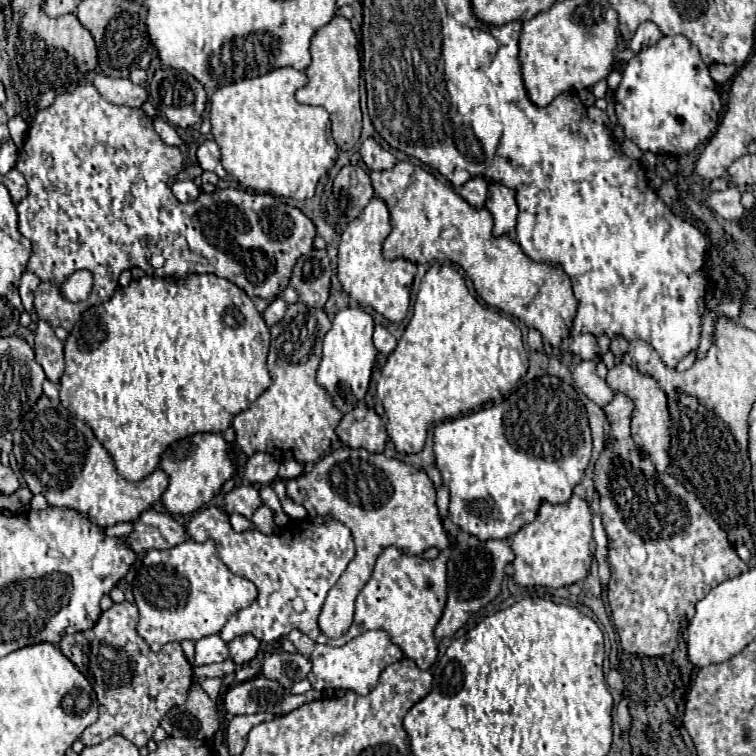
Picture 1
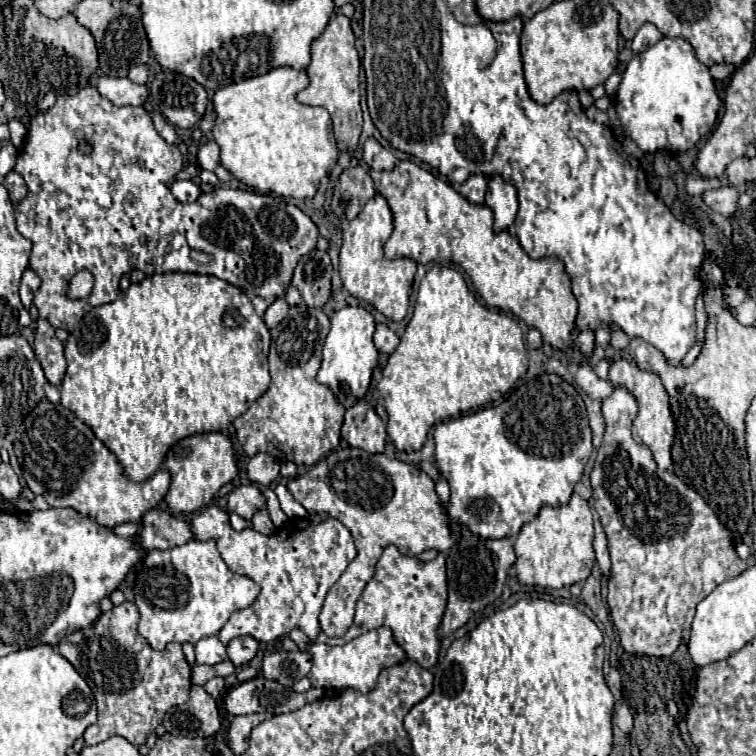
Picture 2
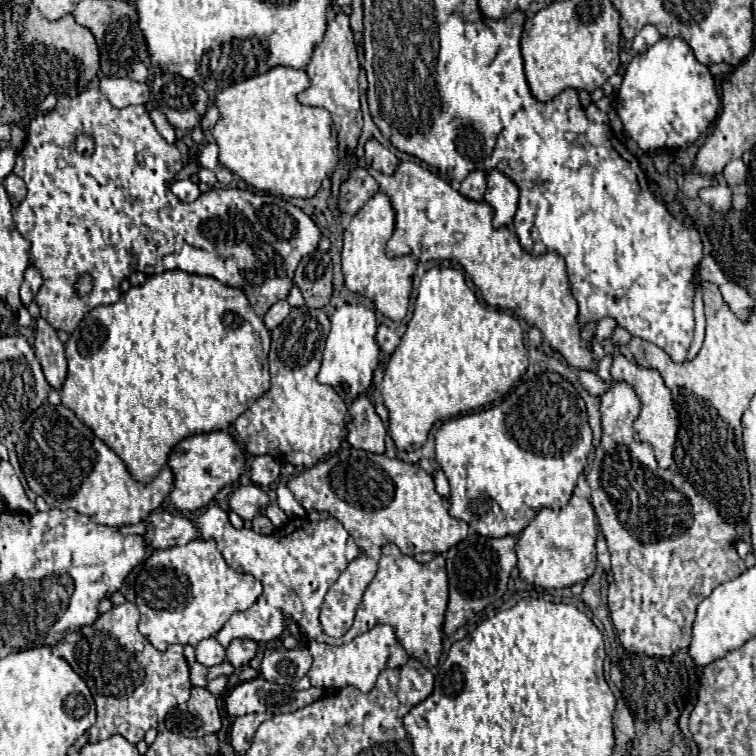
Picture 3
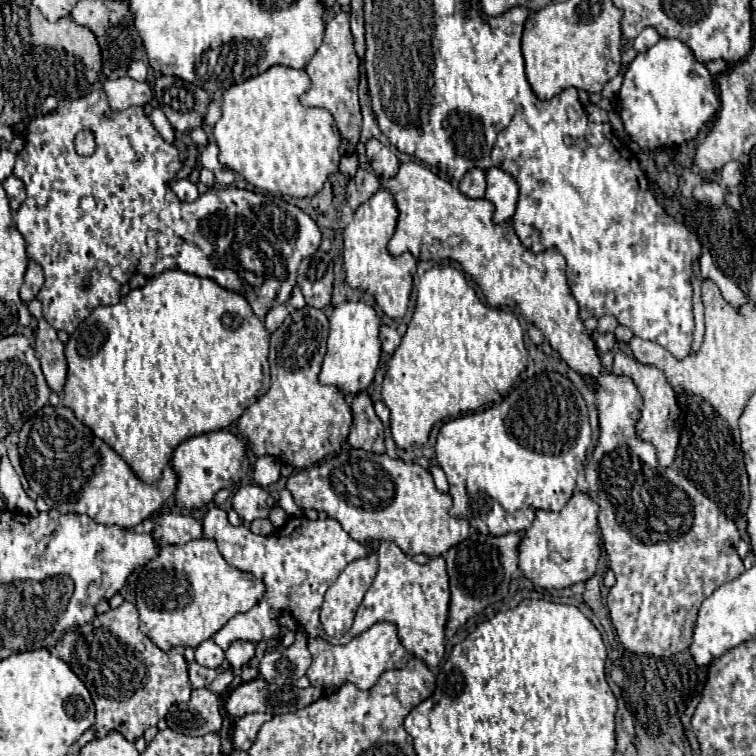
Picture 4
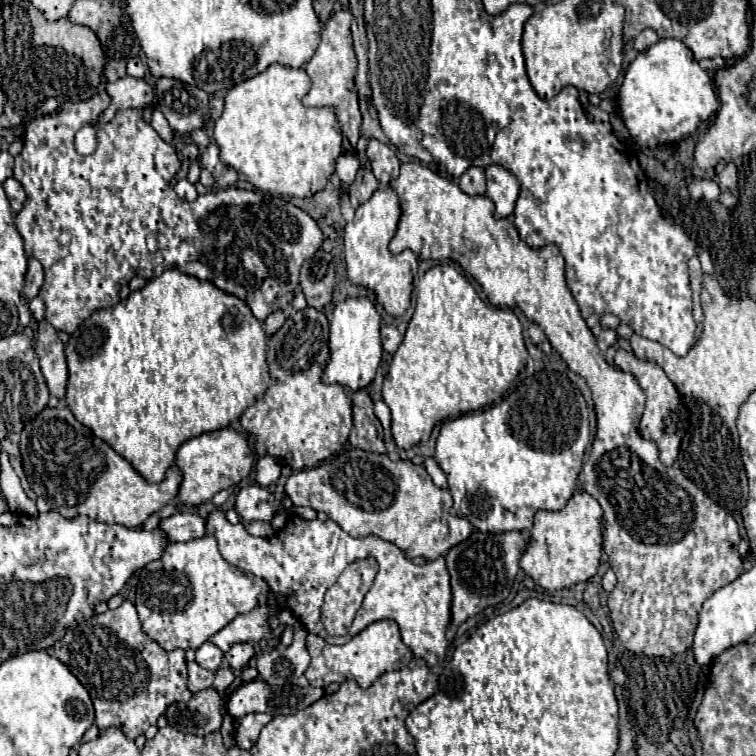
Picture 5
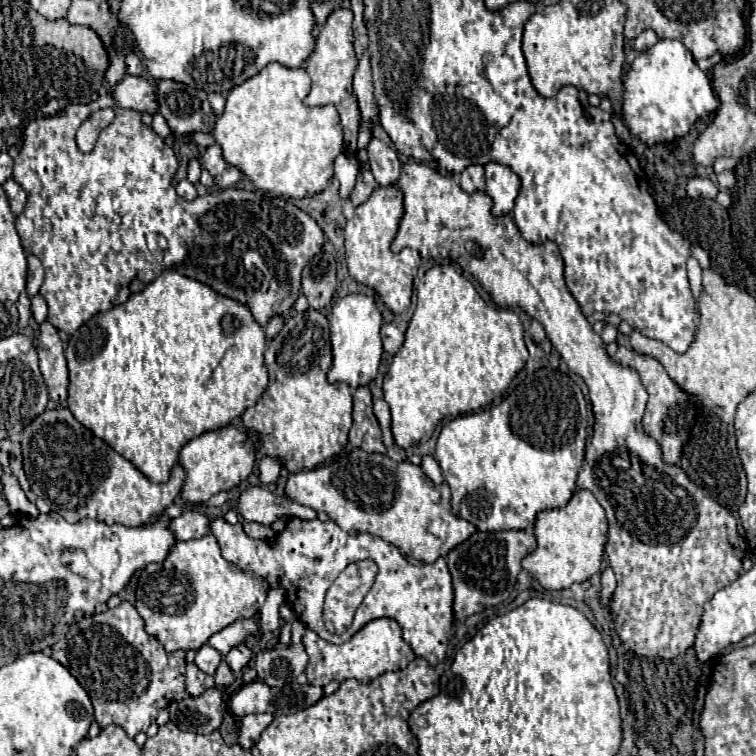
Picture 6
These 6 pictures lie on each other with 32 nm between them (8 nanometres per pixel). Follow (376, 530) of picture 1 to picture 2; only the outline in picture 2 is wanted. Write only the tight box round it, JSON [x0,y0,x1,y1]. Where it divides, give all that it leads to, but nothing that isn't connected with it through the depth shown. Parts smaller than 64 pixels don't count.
[286,446,466,638]

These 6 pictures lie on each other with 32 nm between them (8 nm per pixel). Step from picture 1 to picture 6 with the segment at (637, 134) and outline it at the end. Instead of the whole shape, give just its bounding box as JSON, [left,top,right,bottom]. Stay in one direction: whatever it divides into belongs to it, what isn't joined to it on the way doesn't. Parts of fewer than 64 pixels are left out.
[624,40,718,146]

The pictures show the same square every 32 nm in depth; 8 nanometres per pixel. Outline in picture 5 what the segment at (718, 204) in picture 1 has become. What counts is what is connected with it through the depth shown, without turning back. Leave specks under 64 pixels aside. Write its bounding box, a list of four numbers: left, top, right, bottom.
[688,180,720,202]

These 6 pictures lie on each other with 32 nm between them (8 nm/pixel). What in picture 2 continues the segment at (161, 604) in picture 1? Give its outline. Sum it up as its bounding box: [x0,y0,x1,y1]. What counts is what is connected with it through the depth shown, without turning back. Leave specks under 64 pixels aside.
[134,540,260,650]

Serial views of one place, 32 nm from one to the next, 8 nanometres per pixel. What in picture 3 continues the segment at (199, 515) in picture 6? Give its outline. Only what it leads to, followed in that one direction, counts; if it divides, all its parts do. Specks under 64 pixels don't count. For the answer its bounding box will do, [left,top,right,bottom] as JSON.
[146,510,200,548]

